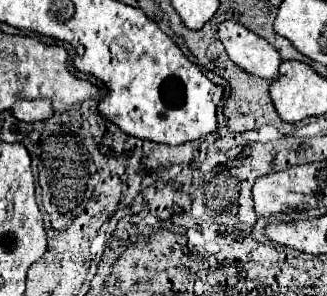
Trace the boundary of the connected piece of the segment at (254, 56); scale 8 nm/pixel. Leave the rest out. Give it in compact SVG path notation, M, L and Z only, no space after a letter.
M234 21L220 23L218 35L228 57L238 67L268 81L278 77L278 65L282 59L266 39L258 37L256 33Z

